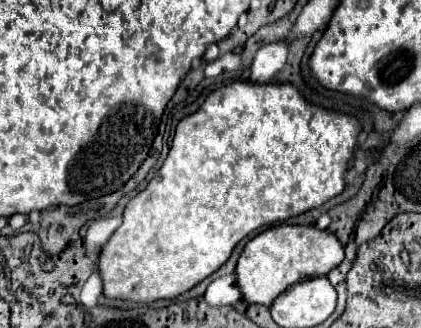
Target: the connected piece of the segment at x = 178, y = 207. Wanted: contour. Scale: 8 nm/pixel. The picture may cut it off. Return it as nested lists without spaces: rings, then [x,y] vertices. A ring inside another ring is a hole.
[[[232,82],[228,86],[214,90],[206,98],[206,102],[198,108],[198,112],[184,116],[178,122],[170,152],[168,152],[162,168],[156,172],[156,178],[152,178],[148,182],[148,186],[128,202],[126,210],[124,210],[124,222],[110,236],[110,240],[102,246],[100,258],[96,264],[98,272],[102,274],[102,284],[104,284],[102,294],[106,298],[114,298],[114,300],[132,300],[132,302],[140,302],[140,304],[152,304],[156,300],[172,300],[172,298],[188,292],[198,282],[202,282],[206,276],[216,272],[228,260],[234,246],[244,236],[252,234],[254,230],[258,230],[262,226],[288,220],[288,218],[304,214],[306,210],[312,210],[312,208],[320,208],[324,202],[338,196],[344,190],[344,174],[346,174],[350,160],[354,156],[358,134],[360,134],[360,122],[356,118],[346,116],[346,114],[338,114],[338,112],[328,112],[324,108],[308,104],[302,98],[302,94],[290,84],[264,84],[264,86],[260,86],[260,84],[252,84],[252,82]]]

